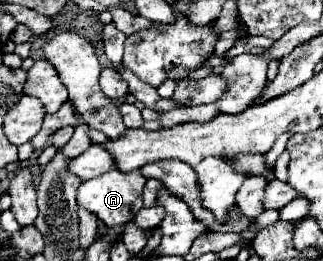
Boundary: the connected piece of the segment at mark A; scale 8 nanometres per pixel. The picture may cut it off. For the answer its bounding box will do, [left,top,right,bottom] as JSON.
[77,168,145,226]

